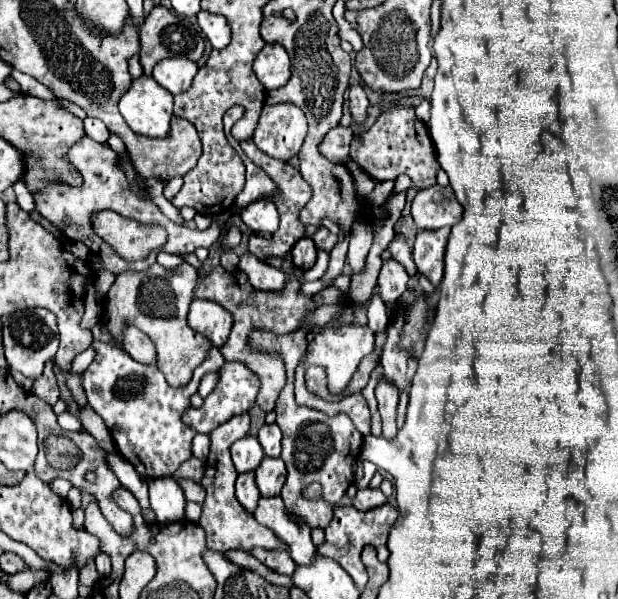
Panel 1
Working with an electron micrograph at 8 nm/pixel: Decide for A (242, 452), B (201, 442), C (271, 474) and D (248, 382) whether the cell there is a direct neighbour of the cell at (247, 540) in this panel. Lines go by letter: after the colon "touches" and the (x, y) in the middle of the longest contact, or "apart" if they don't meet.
A: touches (231, 455)
B: touches (209, 446)
C: apart
D: touches (229, 419)

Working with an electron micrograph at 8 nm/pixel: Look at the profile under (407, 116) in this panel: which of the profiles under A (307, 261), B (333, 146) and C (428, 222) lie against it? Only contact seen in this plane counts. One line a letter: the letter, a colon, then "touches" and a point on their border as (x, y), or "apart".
A: apart
B: touches (349, 147)
C: touches (427, 187)

